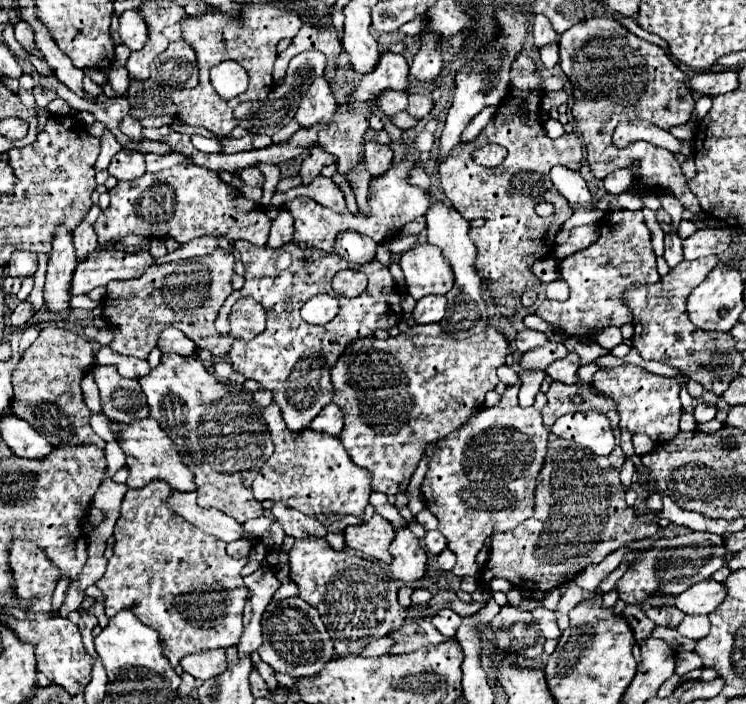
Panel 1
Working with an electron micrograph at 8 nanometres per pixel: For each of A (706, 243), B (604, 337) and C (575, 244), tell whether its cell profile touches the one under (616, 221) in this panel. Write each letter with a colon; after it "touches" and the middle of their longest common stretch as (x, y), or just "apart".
A: apart
B: touches (606, 327)
C: touches (585, 247)

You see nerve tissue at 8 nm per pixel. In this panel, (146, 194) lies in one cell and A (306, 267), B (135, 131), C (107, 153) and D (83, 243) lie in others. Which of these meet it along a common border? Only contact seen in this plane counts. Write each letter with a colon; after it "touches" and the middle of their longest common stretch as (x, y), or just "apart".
A: touches (249, 242)
B: apart
C: apart
D: touches (96, 235)

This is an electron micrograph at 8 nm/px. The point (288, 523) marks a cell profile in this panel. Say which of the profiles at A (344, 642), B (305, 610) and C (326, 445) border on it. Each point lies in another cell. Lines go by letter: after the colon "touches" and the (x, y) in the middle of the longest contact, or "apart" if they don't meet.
A: touches (310, 535)
B: apart
C: touches (295, 508)

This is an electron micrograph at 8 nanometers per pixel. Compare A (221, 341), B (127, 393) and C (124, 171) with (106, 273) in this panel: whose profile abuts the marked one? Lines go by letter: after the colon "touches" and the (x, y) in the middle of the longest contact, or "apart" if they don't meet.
A: touches (128, 278)
B: apart
C: apart

